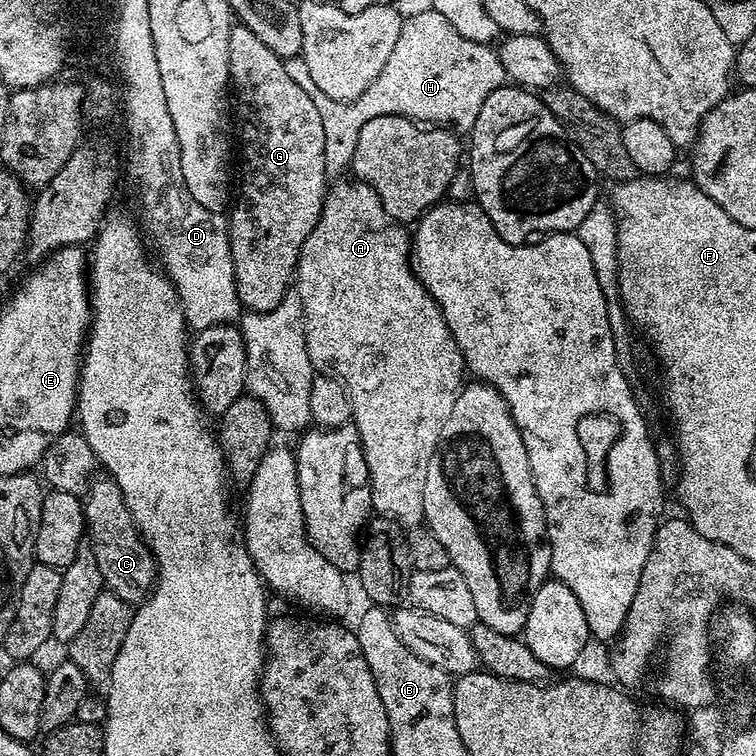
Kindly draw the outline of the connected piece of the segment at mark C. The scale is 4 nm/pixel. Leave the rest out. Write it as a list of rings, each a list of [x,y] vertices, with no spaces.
[[[93,479],[82,496],[86,544],[98,562],[98,570],[102,570],[105,589],[136,606],[148,599],[152,585],[156,583],[156,560],[132,521],[122,490],[115,480],[103,479]]]

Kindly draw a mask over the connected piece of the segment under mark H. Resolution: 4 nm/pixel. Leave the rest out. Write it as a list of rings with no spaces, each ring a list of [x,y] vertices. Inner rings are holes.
[[[426,10],[405,19],[402,34],[398,34],[398,46],[394,46],[386,66],[382,66],[382,74],[378,74],[378,78],[374,78],[374,82],[370,82],[370,86],[356,100],[345,102],[326,98],[326,94],[314,86],[314,78],[310,78],[310,70],[306,70],[303,55],[284,61],[284,69],[295,84],[310,94],[314,107],[322,117],[326,175],[340,178],[343,172],[351,169],[358,133],[366,122],[370,122],[370,118],[406,116],[417,122],[454,124],[452,126],[460,132],[471,131],[482,102],[502,86],[498,56],[490,49],[487,43],[464,38],[446,18],[442,18],[442,14]]]

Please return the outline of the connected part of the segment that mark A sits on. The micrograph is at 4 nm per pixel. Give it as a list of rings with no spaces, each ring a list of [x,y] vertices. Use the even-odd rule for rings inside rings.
[[[336,182],[327,189],[324,198],[324,209],[320,215],[320,221],[314,226],[312,233],[306,238],[306,242],[300,248],[300,262],[296,266],[296,274],[294,277],[294,288],[298,293],[302,306],[304,307],[304,333],[306,334],[306,350],[310,354],[310,362],[312,363],[313,369],[317,373],[323,374],[325,376],[334,376],[341,384],[344,385],[346,394],[350,398],[350,406],[352,407],[352,419],[351,423],[358,430],[360,435],[360,445],[364,447],[364,457],[366,458],[366,466],[368,467],[368,484],[372,487],[372,506],[371,511],[375,513],[377,517],[383,518],[385,520],[393,520],[396,524],[399,524],[401,528],[405,530],[411,530],[423,521],[424,511],[422,510],[422,486],[426,482],[426,474],[428,473],[428,463],[432,461],[432,456],[438,450],[438,445],[441,436],[444,435],[444,427],[446,426],[450,414],[454,410],[454,402],[460,397],[460,389],[465,387],[466,379],[466,365],[464,362],[464,355],[462,350],[458,346],[458,342],[452,337],[452,331],[448,328],[446,324],[446,318],[442,314],[442,310],[437,306],[431,293],[428,292],[423,281],[416,276],[413,261],[410,259],[410,232],[406,229],[407,227],[401,226],[397,221],[392,219],[387,210],[382,206],[382,202],[378,198],[378,194],[372,188],[367,186],[357,186],[355,183],[352,184],[340,184],[344,182]]]

